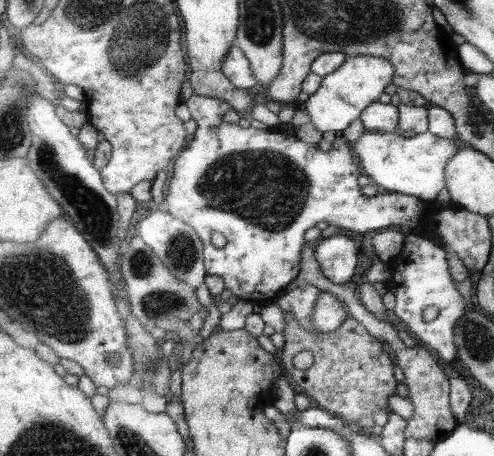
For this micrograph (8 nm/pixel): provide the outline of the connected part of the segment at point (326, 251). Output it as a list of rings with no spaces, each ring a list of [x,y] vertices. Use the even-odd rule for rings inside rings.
[[[345,234],[323,240],[317,246],[315,258],[321,264],[323,276],[339,286],[351,286],[351,278],[357,274],[359,260],[363,260],[355,242]]]

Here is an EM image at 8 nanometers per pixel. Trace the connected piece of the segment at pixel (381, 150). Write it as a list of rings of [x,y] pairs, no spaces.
[[[363,130],[351,148],[357,154],[363,172],[375,182],[383,192],[397,192],[417,196],[423,202],[433,204],[437,194],[447,188],[447,166],[459,152],[459,140],[449,140],[433,134],[431,130],[415,138],[403,138],[399,132],[369,132]]]

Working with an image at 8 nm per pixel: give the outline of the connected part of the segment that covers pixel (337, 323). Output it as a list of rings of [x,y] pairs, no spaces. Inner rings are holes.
[[[323,292],[317,300],[313,318],[315,318],[315,324],[321,330],[321,334],[331,334],[335,330],[341,330],[345,326],[345,322],[351,318],[351,314],[345,308],[345,304],[335,298],[335,294]]]

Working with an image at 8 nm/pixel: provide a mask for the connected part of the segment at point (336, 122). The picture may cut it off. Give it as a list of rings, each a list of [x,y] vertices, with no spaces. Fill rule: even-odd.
[[[359,54],[359,56],[349,56],[345,66],[341,66],[337,72],[329,74],[323,80],[321,90],[311,96],[311,100],[305,104],[305,112],[311,118],[311,124],[317,132],[335,132],[337,136],[351,126],[357,118],[365,114],[373,102],[379,100],[379,96],[385,92],[389,84],[393,84],[395,76],[395,66],[387,58],[371,56],[371,54]]]

